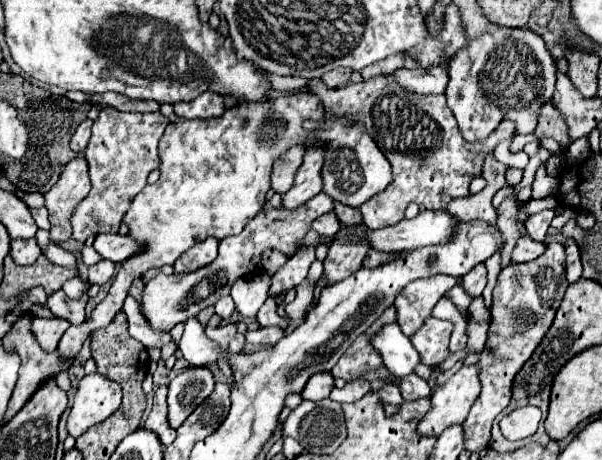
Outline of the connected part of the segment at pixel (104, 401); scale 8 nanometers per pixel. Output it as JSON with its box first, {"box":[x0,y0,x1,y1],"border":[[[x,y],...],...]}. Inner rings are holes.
{"box":[67,372,121,438],"border":[[[95,372],[91,376],[83,376],[71,406],[71,414],[67,420],[67,430],[73,438],[83,434],[89,426],[99,424],[107,416],[111,416],[121,404],[121,388],[107,376]]]}

